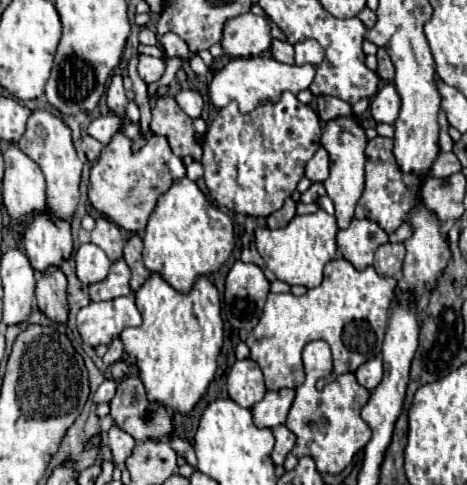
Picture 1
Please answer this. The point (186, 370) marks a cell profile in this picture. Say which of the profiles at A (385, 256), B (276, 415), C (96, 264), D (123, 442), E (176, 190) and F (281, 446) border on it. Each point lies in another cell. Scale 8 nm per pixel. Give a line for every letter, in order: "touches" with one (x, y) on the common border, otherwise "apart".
A: apart
B: apart
C: apart
D: apart
E: touches (175, 288)
F: apart

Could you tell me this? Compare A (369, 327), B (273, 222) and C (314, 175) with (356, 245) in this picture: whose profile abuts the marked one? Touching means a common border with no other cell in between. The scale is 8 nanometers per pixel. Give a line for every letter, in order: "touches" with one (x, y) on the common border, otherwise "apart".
A: touches (353, 264)
B: apart
C: apart

